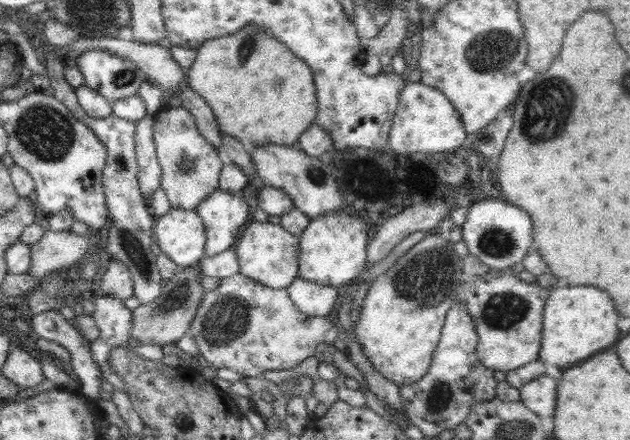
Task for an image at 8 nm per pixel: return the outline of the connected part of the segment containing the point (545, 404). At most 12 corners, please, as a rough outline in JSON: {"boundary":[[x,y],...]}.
{"boundary":[[544,374],[519,388],[522,404],[553,416],[557,381]]}

